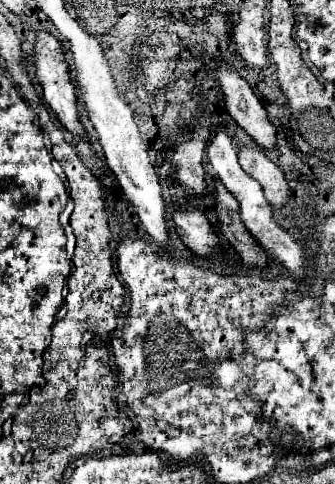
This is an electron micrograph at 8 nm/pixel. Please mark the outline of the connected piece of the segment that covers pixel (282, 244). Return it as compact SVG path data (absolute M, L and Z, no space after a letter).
M218 127L214 133L214 141L210 141L208 145L208 161L214 167L218 179L224 183L224 187L238 199L240 203L240 217L246 225L246 229L258 239L258 243L270 251L270 255L280 261L292 275L302 277L304 275L304 249L300 247L300 243L288 233L284 231L280 225L274 223L272 219L272 205L268 203L268 199L262 193L262 187L256 183L256 179L252 179L240 165L238 165L238 155L236 155L236 147L232 143L232 139L226 135L224 127Z

